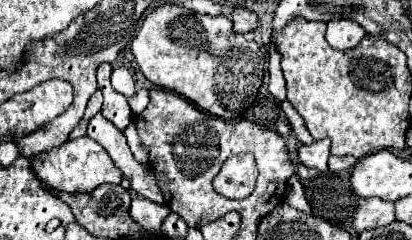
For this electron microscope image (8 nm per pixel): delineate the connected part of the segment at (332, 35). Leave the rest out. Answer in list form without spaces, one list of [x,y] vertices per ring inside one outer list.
[[[341,19],[341,21],[329,21],[327,23],[327,43],[333,49],[353,49],[363,37],[365,37],[365,29],[361,25],[357,25],[355,21],[349,19]]]

